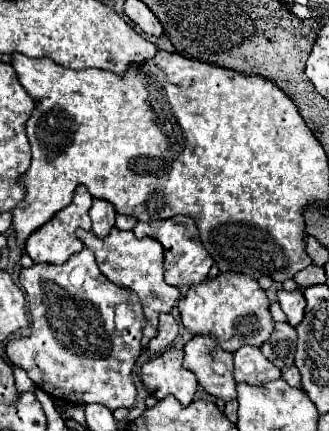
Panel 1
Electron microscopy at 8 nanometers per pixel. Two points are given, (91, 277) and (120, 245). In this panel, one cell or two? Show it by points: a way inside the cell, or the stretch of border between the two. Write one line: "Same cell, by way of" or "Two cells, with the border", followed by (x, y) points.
Two cells, with the border (85, 247), (92, 250), (100, 272), (110, 282), (117, 284), (120, 288), (131, 290), (140, 299), (145, 318), (145, 328), (143, 329), (141, 340)

